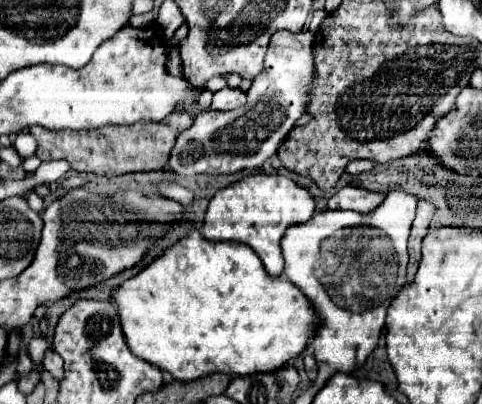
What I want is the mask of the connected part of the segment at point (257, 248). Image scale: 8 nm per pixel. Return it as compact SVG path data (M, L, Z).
M247 175L239 183L233 183L215 193L211 199L205 223L199 229L201 237L207 241L237 241L249 245L263 261L269 275L279 277L283 273L283 253L281 239L287 227L307 221L315 211L315 199L311 193L289 177L283 175Z

